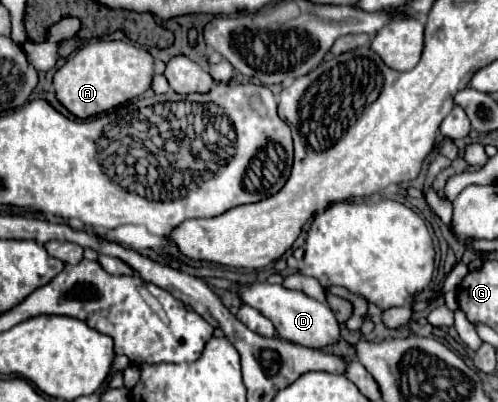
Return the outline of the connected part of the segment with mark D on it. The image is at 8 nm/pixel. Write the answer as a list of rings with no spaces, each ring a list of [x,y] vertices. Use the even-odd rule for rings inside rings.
[[[253,283],[245,287],[241,293],[243,303],[257,309],[261,315],[265,315],[277,329],[281,339],[287,339],[291,343],[311,347],[311,349],[323,349],[327,345],[335,345],[341,337],[341,327],[329,309],[329,305],[323,305],[311,297],[307,297],[301,291],[285,289],[283,285],[271,285],[271,283]]]

